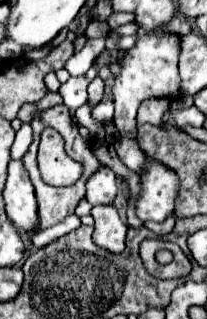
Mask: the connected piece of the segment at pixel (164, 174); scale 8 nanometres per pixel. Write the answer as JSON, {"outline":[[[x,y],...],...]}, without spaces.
{"outline":[[[148,160],[146,174],[142,176],[142,194],[136,206],[140,220],[162,222],[174,212],[174,196],[178,194],[178,176],[162,164]]]}

